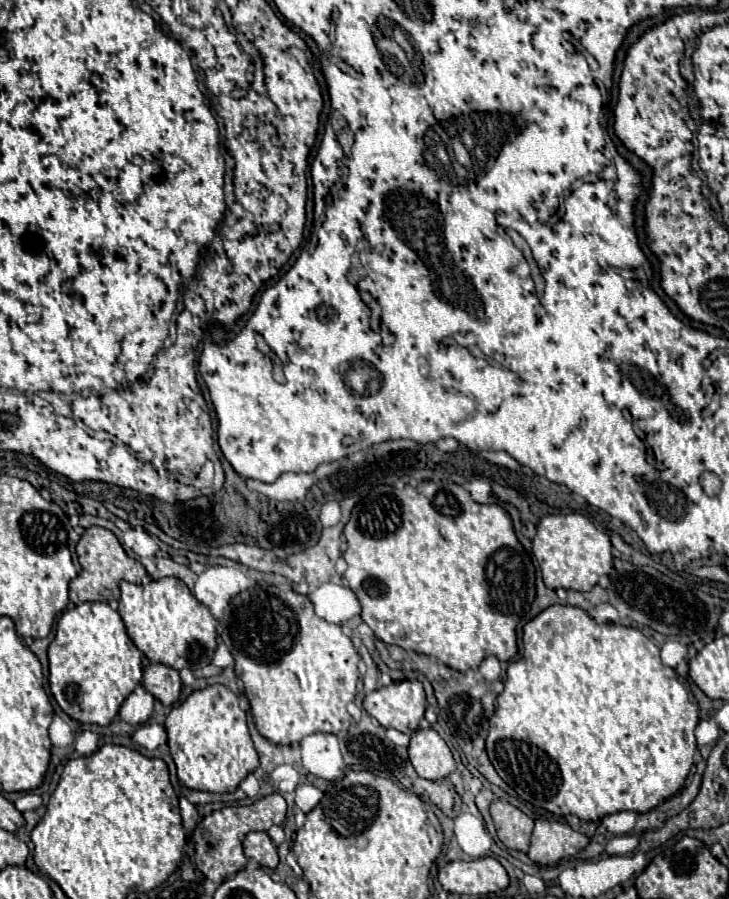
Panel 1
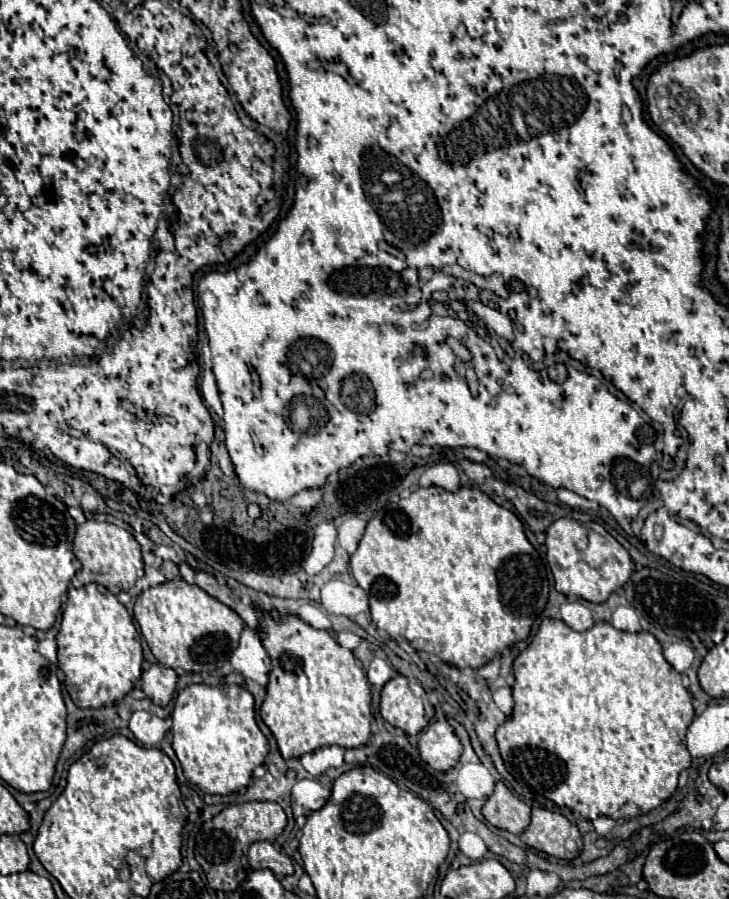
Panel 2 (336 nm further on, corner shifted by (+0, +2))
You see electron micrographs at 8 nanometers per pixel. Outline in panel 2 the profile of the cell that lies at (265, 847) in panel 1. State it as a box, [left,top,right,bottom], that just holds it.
[248,842,294,876]

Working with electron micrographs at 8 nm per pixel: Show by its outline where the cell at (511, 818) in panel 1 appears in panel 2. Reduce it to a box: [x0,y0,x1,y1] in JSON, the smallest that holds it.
[482,782,530,834]

